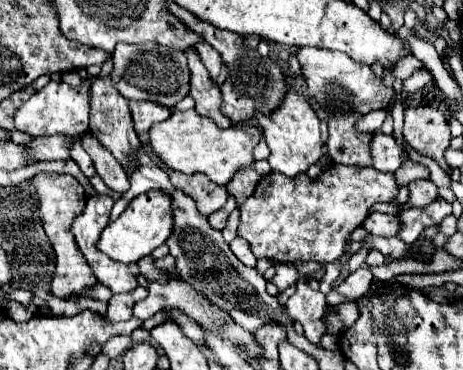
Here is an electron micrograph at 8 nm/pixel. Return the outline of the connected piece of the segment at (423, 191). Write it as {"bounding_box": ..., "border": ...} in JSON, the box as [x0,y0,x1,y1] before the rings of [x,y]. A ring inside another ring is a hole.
{"bounding_box":[407,180,439,208],"border":[[[415,180],[409,184],[407,206],[409,208],[421,208],[421,206],[427,206],[429,202],[433,202],[437,196],[439,196],[437,186],[431,180]]]}

